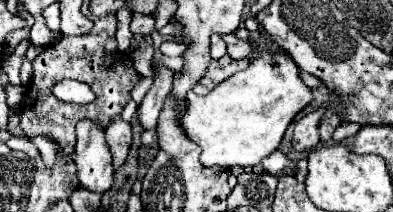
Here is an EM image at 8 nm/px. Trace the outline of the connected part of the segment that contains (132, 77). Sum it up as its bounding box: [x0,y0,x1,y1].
[20,16,142,154]

